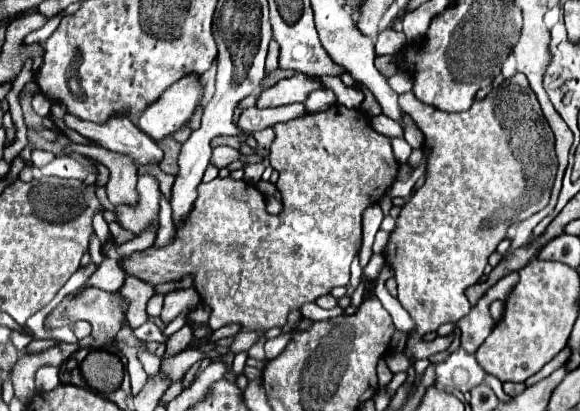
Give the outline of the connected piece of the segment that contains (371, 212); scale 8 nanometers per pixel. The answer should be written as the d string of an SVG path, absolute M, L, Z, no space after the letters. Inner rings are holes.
M372 204L364 210L362 214L362 232L364 232L364 240L362 240L362 252L360 252L360 266L364 268L372 256L372 244L374 244L374 236L382 224L384 212L378 204Z

